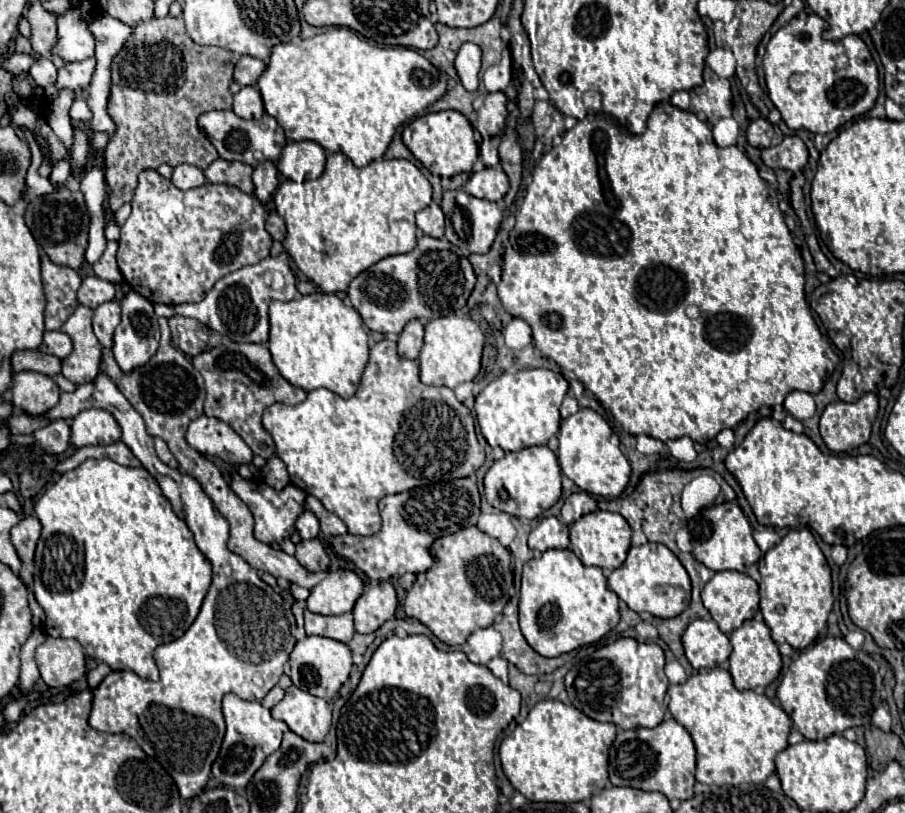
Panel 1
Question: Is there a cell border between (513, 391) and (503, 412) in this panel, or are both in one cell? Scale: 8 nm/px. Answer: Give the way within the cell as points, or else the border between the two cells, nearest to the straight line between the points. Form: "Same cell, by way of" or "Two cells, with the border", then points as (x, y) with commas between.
Same cell, by way of (510, 402)

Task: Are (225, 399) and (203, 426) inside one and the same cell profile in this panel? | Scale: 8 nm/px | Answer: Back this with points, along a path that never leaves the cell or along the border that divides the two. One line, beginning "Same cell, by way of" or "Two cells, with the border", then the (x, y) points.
Two cells, with the border (205, 414), (208, 417), (215, 417), (230, 425), (242, 437), (244, 443), (250, 447), (253, 454)

